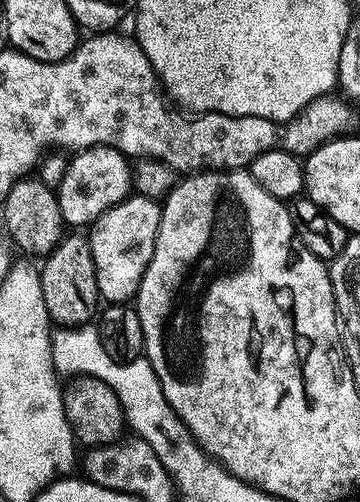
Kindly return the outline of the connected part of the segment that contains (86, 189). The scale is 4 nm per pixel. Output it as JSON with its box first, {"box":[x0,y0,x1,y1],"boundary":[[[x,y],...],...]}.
{"box":[57,147,133,229],"boundary":[[[84,147],[70,156],[65,177],[57,188],[63,222],[71,229],[86,228],[94,223],[101,213],[128,198],[132,191],[133,167],[128,156],[122,155],[116,147]]]}

